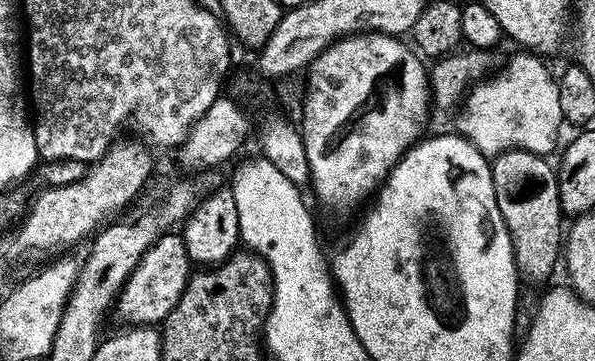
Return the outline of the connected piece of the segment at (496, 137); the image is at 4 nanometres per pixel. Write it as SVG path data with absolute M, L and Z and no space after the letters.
M528 53L524 57L513 57L508 77L489 78L467 92L466 111L459 115L456 131L487 157L507 150L549 156L556 147L560 127L564 124L562 93L537 54Z

